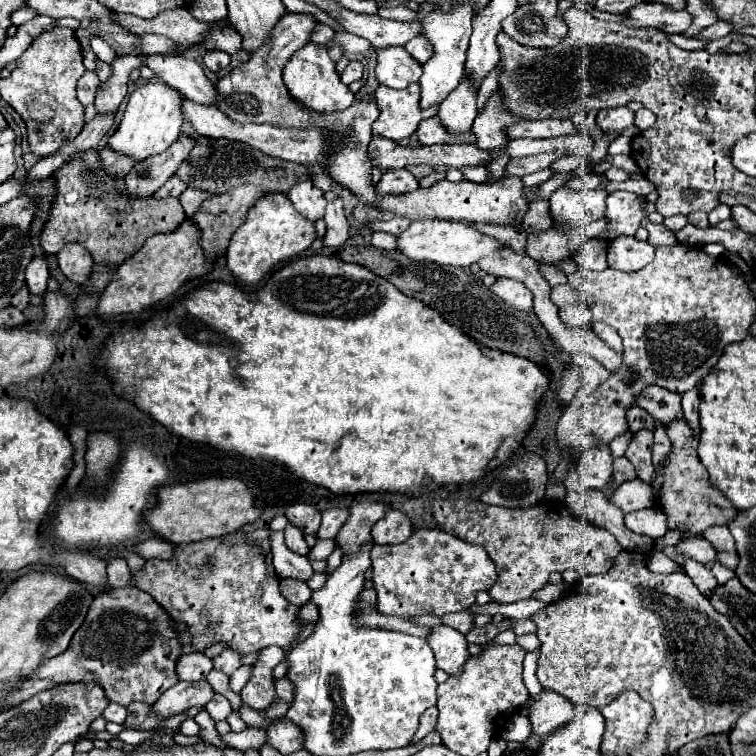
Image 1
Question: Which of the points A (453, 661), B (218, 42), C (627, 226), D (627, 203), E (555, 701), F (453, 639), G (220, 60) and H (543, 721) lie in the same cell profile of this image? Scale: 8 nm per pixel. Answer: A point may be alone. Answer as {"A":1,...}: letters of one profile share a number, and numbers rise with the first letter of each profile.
{"A":1,"B":2,"C":3,"D":3,"E":4,"F":1,"G":5,"H":4}

